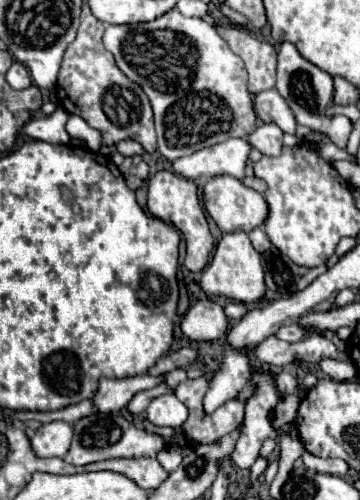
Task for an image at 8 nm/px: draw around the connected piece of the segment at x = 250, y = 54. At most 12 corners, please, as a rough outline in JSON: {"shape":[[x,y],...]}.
{"shape":[[246,28],[220,36],[244,60],[252,94],[274,88],[276,50]]}

